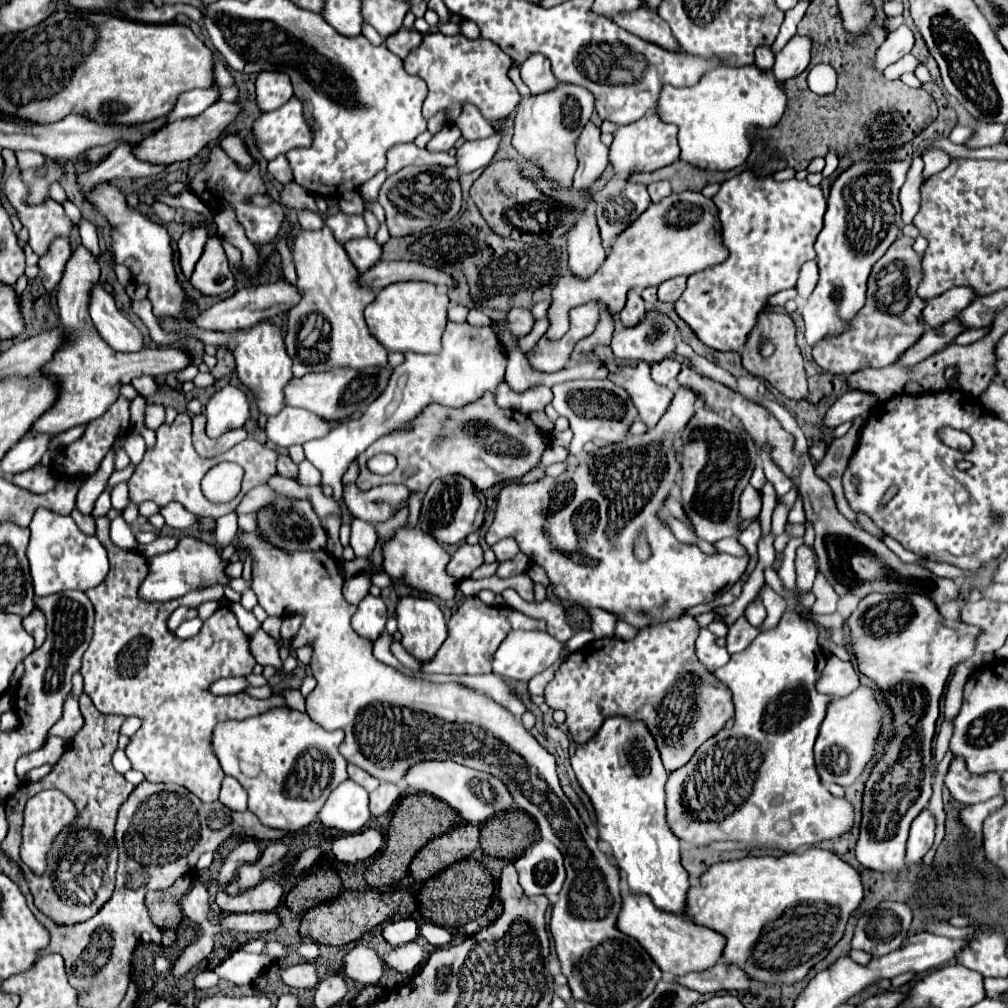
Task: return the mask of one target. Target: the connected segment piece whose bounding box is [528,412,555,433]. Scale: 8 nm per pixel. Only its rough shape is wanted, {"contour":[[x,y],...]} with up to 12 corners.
{"contour":[[530,412],[532,422],[540,429],[554,432],[552,423],[544,412]]}

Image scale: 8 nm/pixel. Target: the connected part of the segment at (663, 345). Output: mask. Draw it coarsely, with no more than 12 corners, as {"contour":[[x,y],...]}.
{"contour":[[655,310],[619,328],[617,358],[663,360],[675,352],[677,326]]}

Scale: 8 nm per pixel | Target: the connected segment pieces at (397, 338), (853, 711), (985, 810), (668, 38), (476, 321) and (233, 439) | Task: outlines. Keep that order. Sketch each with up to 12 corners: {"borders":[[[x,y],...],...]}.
{"borders":[[[429,282],[379,290],[365,322],[389,352],[433,354],[447,292]],[[865,686],[829,702],[815,740],[825,786],[875,758],[883,702]],[[1003,794],[963,808],[971,840],[981,836],[985,816],[1003,804]],[[655,10],[613,16],[617,26],[659,44],[681,50],[669,24]],[[471,310],[467,322],[471,326],[489,326],[491,318],[481,310]],[[193,416],[193,446],[203,458],[221,456],[247,438],[245,428],[219,438],[205,434],[205,416]]]}

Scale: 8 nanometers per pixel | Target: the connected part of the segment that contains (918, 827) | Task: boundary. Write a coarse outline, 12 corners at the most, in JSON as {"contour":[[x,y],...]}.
{"contour":[[925,808],[911,824],[907,862],[921,862],[935,838]]}

